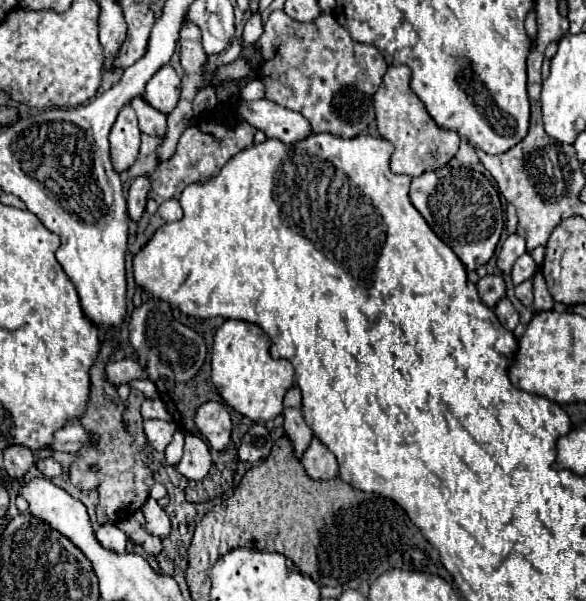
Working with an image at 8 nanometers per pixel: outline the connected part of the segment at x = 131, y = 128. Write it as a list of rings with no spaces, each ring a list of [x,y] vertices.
[[[126,104],[110,132],[110,154],[118,172],[124,172],[136,160],[140,148],[140,130],[132,104]]]

